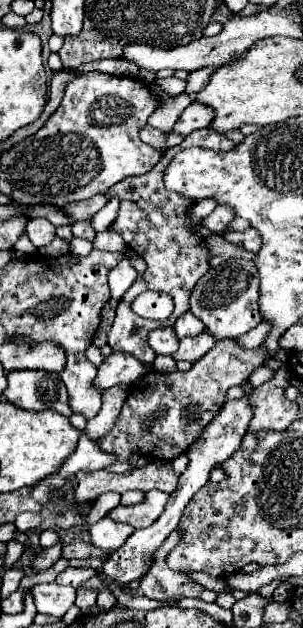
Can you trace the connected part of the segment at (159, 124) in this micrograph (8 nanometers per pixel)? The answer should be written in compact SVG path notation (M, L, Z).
M186 92L170 98L166 104L162 104L162 106L158 106L158 108L154 110L154 114L148 118L148 124L154 126L154 128L158 128L158 130L162 130L164 134L170 134L170 132L172 132L170 128L174 128L174 122L180 118L182 110L184 110L190 102L192 102L192 100L190 100L190 94L186 94Z

